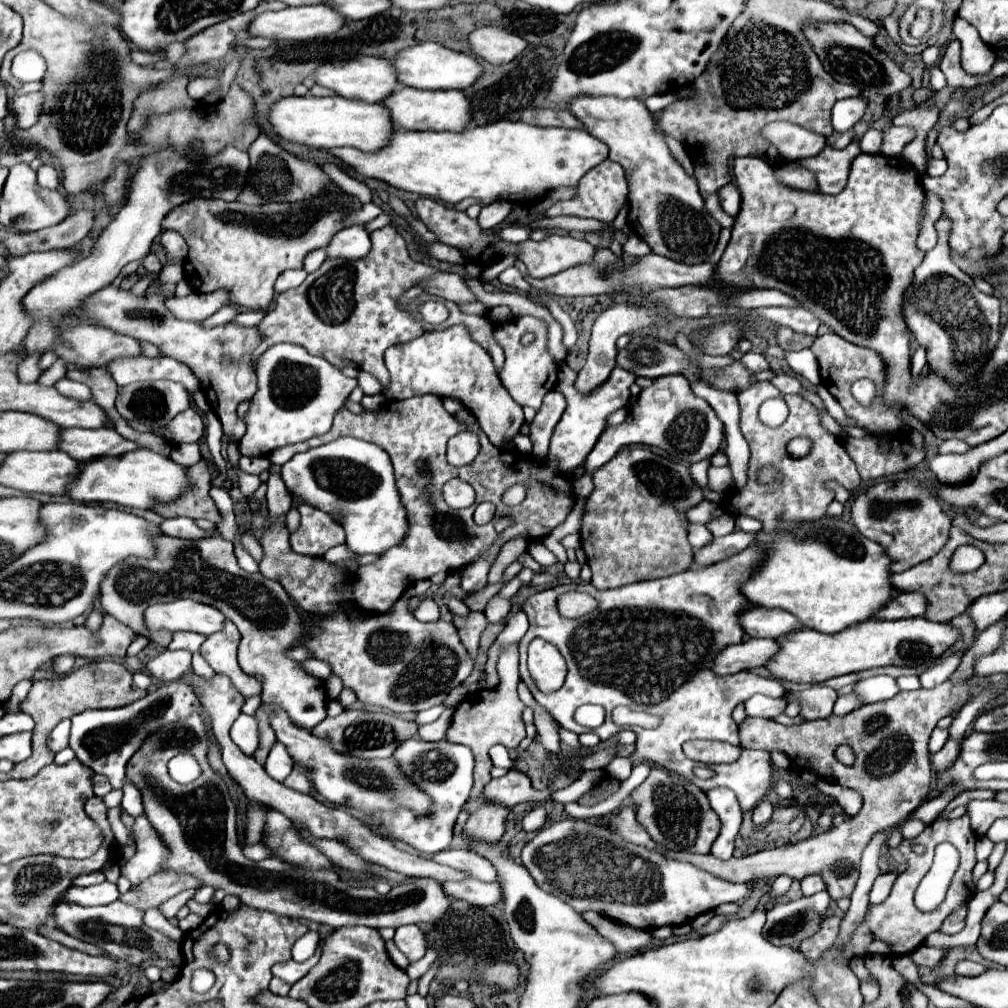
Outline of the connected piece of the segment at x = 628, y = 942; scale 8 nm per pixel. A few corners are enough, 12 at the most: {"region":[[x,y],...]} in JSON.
{"region":[[584,912],[582,918],[620,954],[642,950],[648,930]]}

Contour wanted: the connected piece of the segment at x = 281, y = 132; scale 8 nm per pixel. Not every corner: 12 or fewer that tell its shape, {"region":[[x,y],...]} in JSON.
{"region":[[312,94],[280,98],[268,122],[312,148],[384,148],[382,104]]}

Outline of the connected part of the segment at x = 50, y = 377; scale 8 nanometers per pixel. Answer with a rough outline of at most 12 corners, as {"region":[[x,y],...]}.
{"region":[[58,358],[42,376],[40,384],[52,386],[66,374],[66,360]]}

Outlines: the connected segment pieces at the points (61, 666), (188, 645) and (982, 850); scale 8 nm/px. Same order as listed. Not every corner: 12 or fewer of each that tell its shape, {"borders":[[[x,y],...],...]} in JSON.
{"borders":[[[74,656],[54,660],[54,672],[66,676],[74,666]],[[194,632],[172,634],[168,650],[198,652],[206,636]],[[986,836],[976,842],[976,860],[984,862],[994,844]]]}

